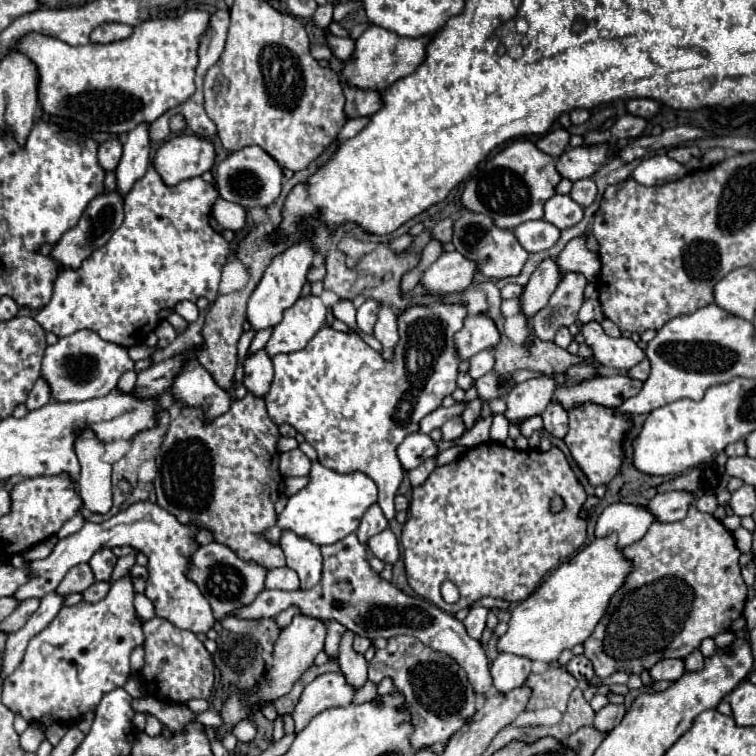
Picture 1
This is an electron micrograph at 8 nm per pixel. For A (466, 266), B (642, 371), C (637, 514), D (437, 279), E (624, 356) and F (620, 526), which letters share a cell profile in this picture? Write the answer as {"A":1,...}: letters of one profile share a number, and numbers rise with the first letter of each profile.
{"A":1,"B":2,"C":3,"D":1,"E":4,"F":3}

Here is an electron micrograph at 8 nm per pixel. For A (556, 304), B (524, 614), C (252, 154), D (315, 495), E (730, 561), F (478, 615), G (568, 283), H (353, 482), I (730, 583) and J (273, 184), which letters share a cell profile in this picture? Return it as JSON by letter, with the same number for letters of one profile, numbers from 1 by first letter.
{"A":1,"B":2,"C":3,"D":4,"E":5,"F":6,"G":1,"H":4,"I":5,"J":3}

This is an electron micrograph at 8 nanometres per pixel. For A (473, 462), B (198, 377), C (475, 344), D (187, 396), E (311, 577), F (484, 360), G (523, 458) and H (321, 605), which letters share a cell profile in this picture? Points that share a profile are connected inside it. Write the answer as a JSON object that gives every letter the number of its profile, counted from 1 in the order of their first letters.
{"A":1,"B":2,"C":3,"D":2,"E":4,"F":5,"G":1,"H":6}

